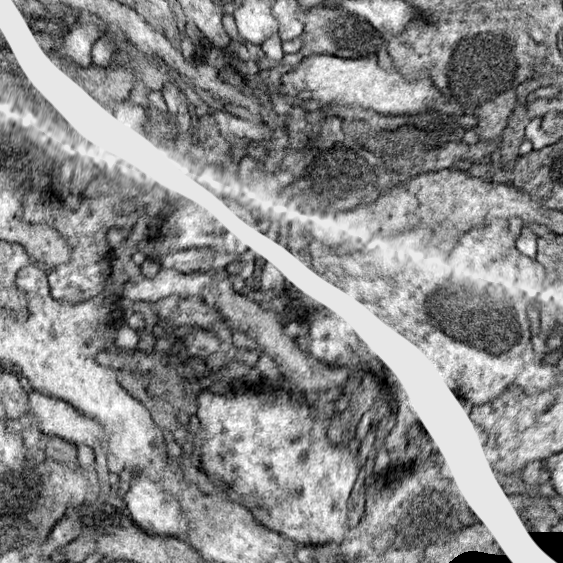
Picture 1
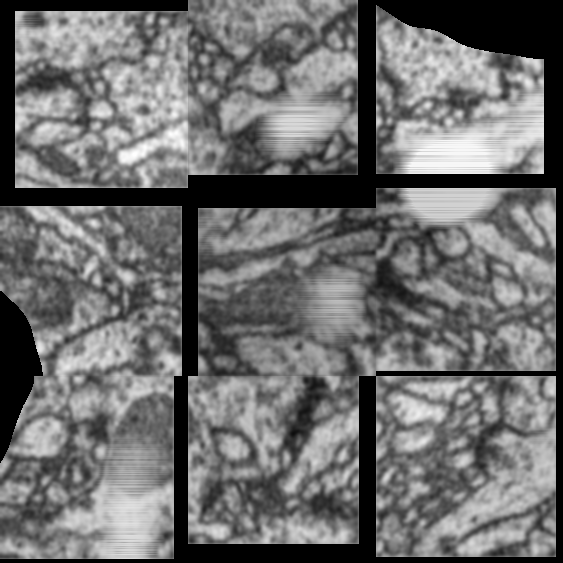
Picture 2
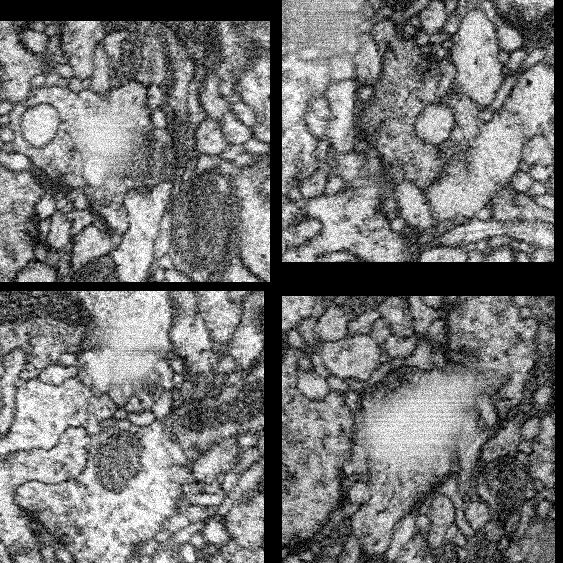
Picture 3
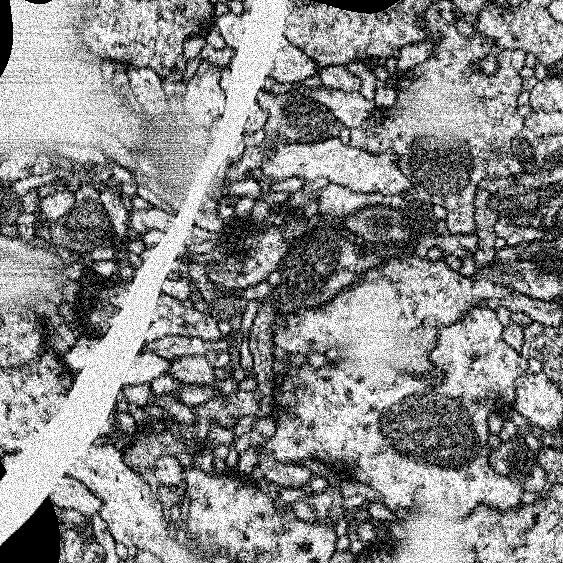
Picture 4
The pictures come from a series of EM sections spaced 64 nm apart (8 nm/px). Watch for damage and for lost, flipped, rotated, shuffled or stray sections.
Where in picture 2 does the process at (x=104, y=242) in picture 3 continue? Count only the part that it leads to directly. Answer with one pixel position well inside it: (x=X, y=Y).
(x=237, y=112)

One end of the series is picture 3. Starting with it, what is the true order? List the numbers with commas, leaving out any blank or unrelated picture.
3, 4, 1, 2

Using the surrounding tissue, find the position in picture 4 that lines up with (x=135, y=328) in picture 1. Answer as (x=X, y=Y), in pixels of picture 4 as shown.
(x=128, y=410)

